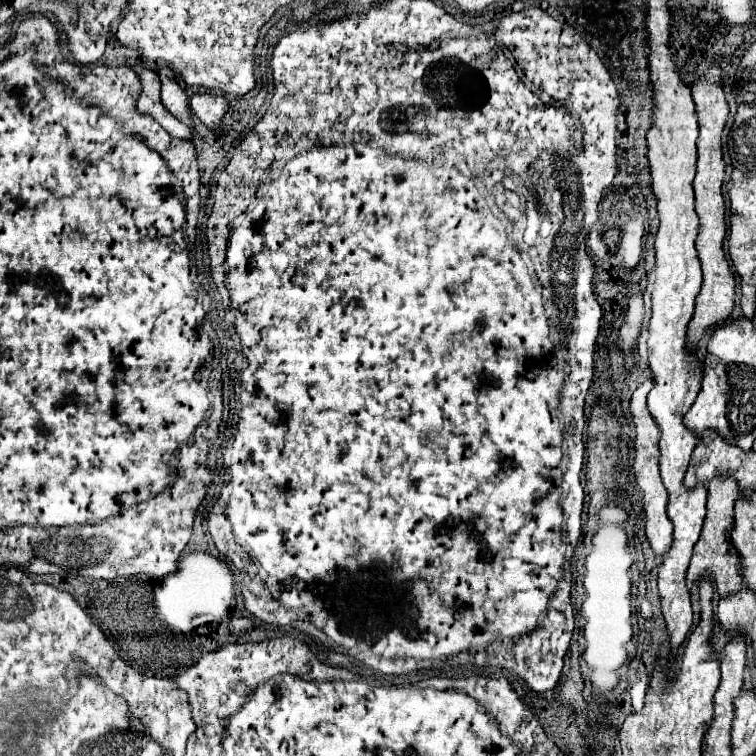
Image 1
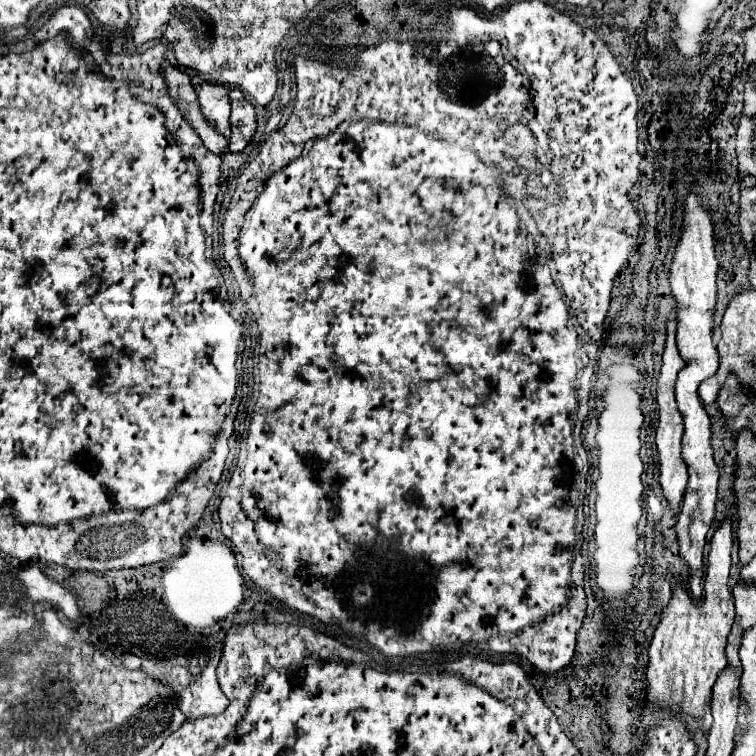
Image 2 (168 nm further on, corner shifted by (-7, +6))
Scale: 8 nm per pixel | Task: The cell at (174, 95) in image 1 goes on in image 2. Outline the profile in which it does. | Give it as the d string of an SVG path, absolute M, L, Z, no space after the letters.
M198 84L196 86L200 104L202 104L202 112L206 116L210 116L210 120L214 120L216 128L228 138L230 136L230 96L228 96L228 88L222 84Z

